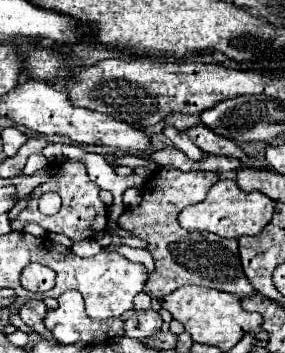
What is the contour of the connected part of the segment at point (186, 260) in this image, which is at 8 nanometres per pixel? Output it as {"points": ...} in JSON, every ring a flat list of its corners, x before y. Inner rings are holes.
{"points":[[160,168,156,174,152,174,150,180,146,180,146,186,142,188,142,202,134,208,128,208,118,224,124,230,134,232,138,238,148,242,148,250,154,256,156,270,150,274,144,292,162,298,176,290,182,284,200,284,208,288,216,288,222,292,236,294,240,298,250,298,260,294,246,278,240,256,238,256,238,242,234,238,222,238,210,232,186,232,178,224,178,214,186,206,196,204,204,200,206,190,218,180,214,174,206,172,180,172,174,168]]}

